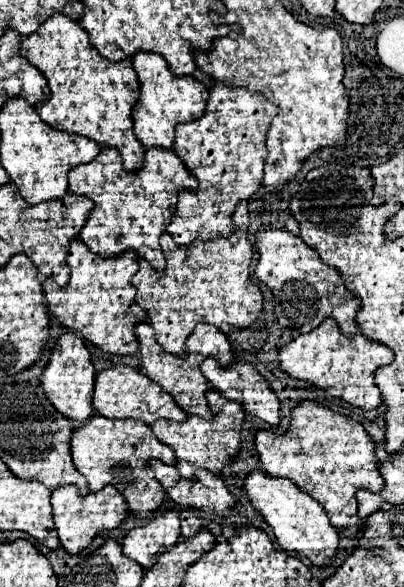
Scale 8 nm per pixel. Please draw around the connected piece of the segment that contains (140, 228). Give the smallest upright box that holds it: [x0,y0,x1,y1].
[69,148,197,274]

